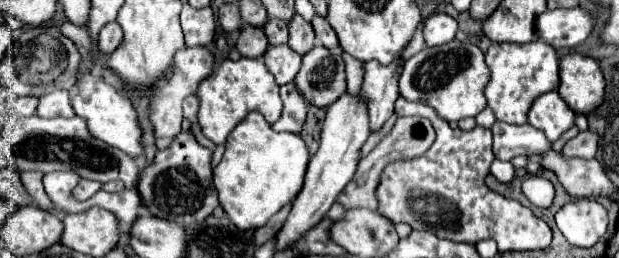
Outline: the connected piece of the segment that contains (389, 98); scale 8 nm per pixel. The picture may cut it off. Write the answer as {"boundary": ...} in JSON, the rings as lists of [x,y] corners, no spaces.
{"boundary":[[[375,60],[363,64],[363,84],[361,98],[367,102],[367,116],[371,132],[379,132],[393,114],[393,104],[399,96],[397,88],[397,64],[393,68],[383,68]]]}

